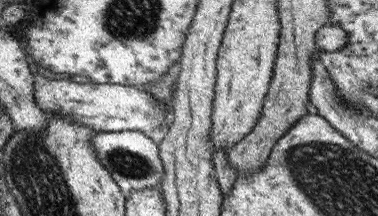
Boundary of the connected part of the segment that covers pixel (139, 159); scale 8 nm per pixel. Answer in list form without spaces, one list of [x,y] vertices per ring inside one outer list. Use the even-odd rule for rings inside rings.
[[[138,130],[122,132],[94,131],[91,145],[110,177],[118,185],[123,194],[140,188],[159,186],[163,177],[163,166],[158,156],[158,147]]]

